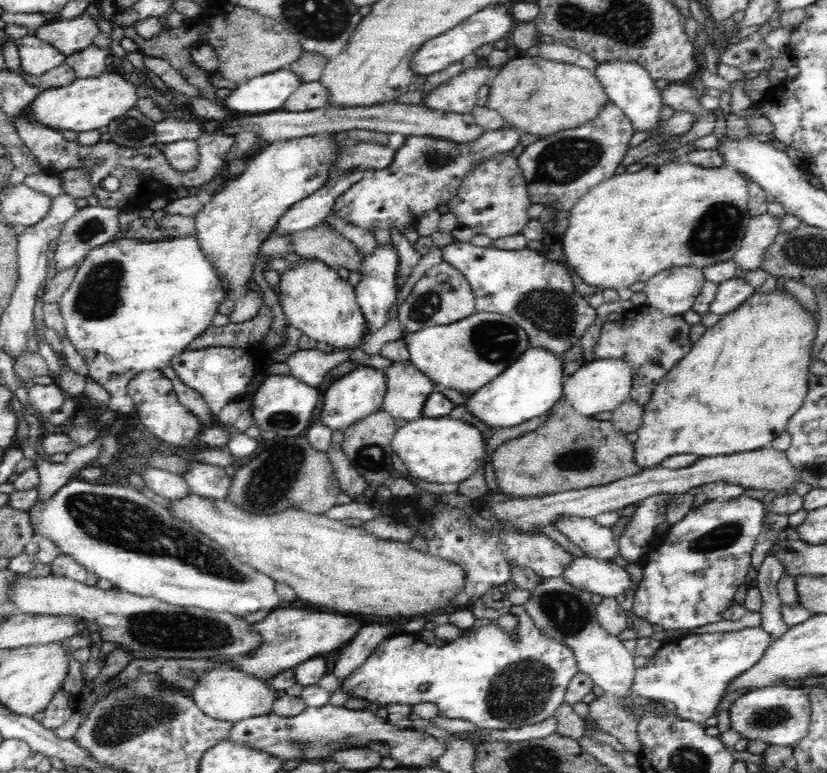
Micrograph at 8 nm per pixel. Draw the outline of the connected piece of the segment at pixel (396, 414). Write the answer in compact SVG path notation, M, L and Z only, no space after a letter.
M392 361L392 365L384 371L387 391L382 409L395 419L401 418L408 423L422 418L424 403L436 390L433 382L412 361Z

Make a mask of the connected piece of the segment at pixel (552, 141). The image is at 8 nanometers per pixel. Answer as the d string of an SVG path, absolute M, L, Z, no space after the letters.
M610 102L587 124L541 137L525 147L518 161L527 178L531 202L556 211L570 210L592 188L616 175L619 164L630 151L628 143L635 132L631 118Z

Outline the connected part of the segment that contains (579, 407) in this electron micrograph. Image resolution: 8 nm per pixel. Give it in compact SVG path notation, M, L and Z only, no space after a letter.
M594 359L570 375L563 386L562 399L572 405L580 415L594 417L600 412L612 412L623 402L630 401L632 384L632 363L618 359Z

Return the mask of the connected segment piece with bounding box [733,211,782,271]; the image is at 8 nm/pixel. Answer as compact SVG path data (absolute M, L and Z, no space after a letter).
M768 211L751 218L740 250L733 256L738 268L747 271L759 268L764 251L772 244L774 237L780 233L780 220L782 220L782 217L774 217Z

